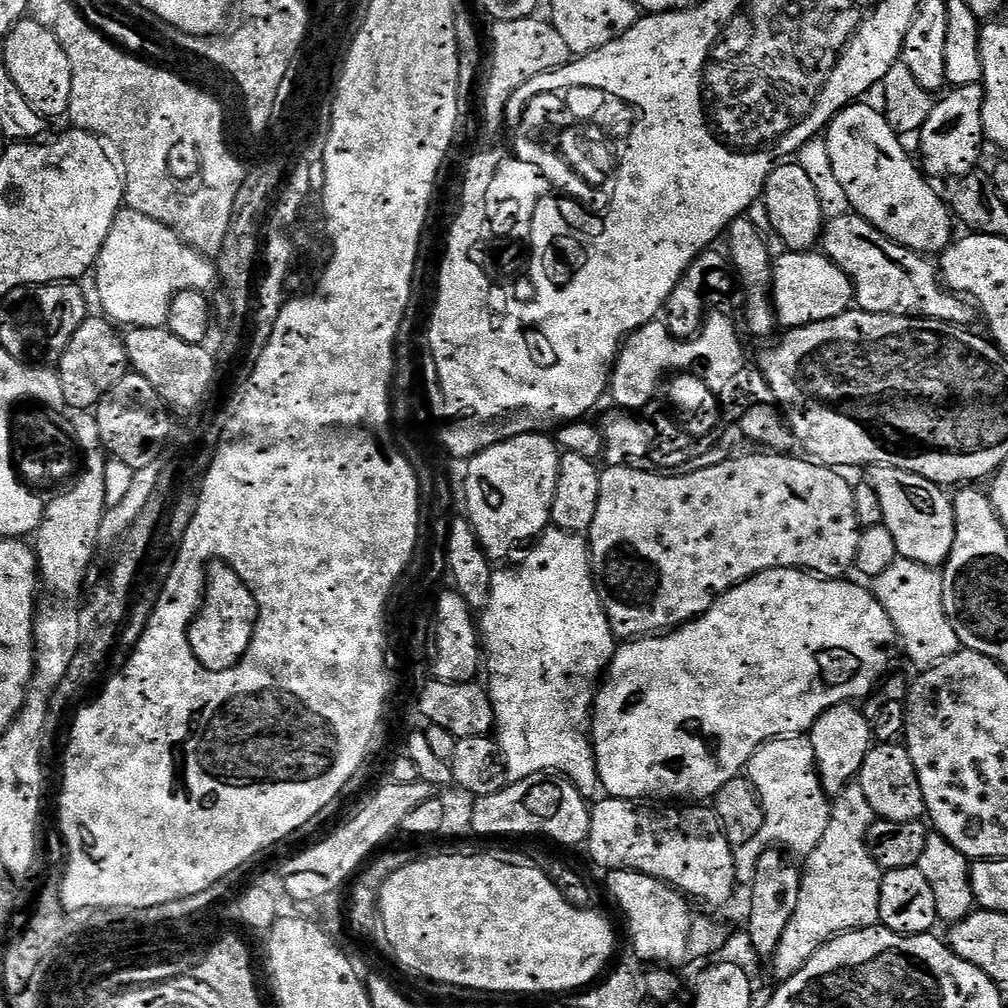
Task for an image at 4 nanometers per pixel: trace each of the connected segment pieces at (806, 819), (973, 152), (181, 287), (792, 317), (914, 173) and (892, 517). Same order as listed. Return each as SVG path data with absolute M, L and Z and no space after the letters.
M807 735L781 736L761 744L748 761L746 776L760 798L764 821L757 836L735 853L736 875L744 886L751 885L758 858L762 858L768 848L779 846L792 854L813 852L818 842L822 842L822 834L826 834L832 813L830 798L825 794L817 772L814 746Z
M983 83L952 88L933 103L930 116L918 131L920 152L924 155L922 168L929 177L952 176L959 178L973 171L980 160L980 147L985 147L986 137L982 126L984 105Z
M121 210L110 226L110 234L96 259L96 296L100 299L103 315L123 326L134 328L163 328L169 323L172 300L182 291L203 293L212 283L217 283L218 268L203 252L191 248L173 228L167 228L154 218L146 218L131 210Z
M784 250L781 253L781 256L777 255L772 262L772 286L770 289L772 311L775 312L776 323L781 329L804 328L814 322L838 317L851 307L854 300L852 280L837 264L833 263L830 257L824 255L823 251L793 252Z
M857 102L840 109L840 113L833 116L832 123L826 128L826 141L828 143L830 165L834 168L834 175L839 185L846 192L849 206L855 215L861 216L870 222L882 234L891 240L898 241L902 246L912 248L921 254L943 253L944 249L952 243L954 233L952 224L954 217L949 205L940 201L940 196L931 188L929 177L908 157L901 137L892 128L885 114L879 107L871 108L868 102Z
M876 466L868 474L868 480L876 491L876 500L880 503L879 519L894 537L897 557L939 569L948 561L954 546L956 515L952 509L953 497L947 496L941 485L906 470Z

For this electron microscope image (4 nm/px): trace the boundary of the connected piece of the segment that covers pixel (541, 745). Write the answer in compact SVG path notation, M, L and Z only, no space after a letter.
M552 526L541 532L529 548L532 549L517 568L500 566L493 571L489 600L478 616L486 672L488 668L486 689L495 716L494 739L504 755L509 781L525 780L539 772L558 772L584 797L592 798L601 791L601 786L596 756L586 729L594 707L594 686L601 683L617 650L618 640L596 593L587 539Z

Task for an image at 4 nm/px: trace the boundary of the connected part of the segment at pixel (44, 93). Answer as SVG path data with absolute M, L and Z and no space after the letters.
M31 18L19 20L3 37L4 60L2 67L14 78L18 90L22 90L22 98L38 110L46 118L52 116L63 117L70 106L70 86L72 85L72 71L70 70L70 58L66 58L66 50L42 26L38 21Z

